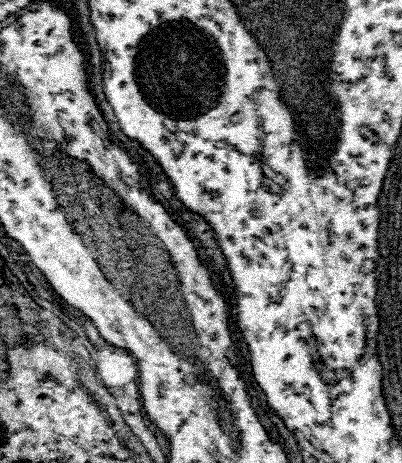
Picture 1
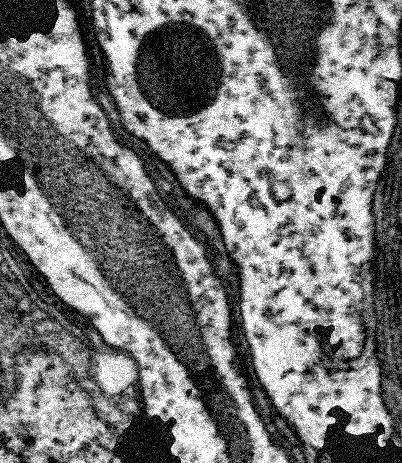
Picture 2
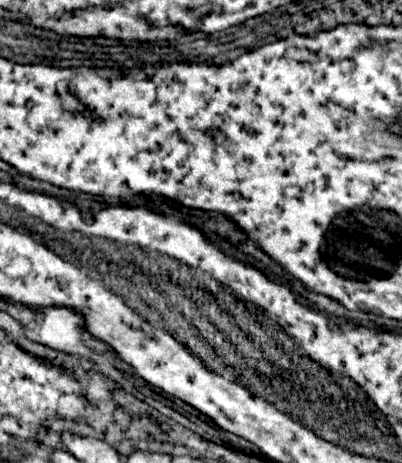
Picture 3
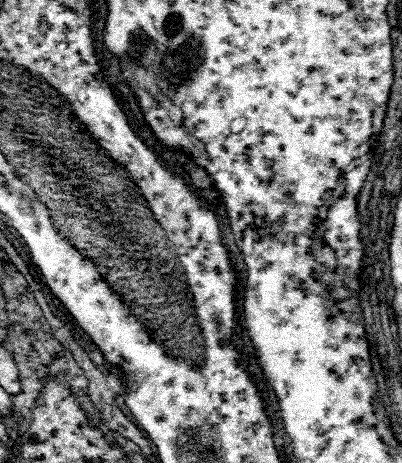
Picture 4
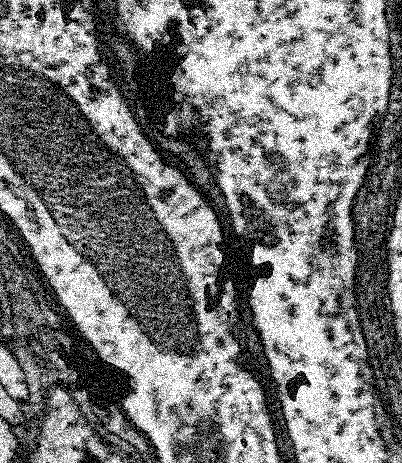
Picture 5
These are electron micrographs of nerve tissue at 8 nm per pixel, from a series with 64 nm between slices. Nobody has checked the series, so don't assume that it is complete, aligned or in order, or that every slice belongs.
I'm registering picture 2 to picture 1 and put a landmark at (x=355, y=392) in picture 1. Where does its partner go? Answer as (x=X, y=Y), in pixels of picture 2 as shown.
(x=356, y=391)

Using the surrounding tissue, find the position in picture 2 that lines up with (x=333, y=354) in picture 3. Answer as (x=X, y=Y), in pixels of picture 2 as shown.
(x=70, y=107)

